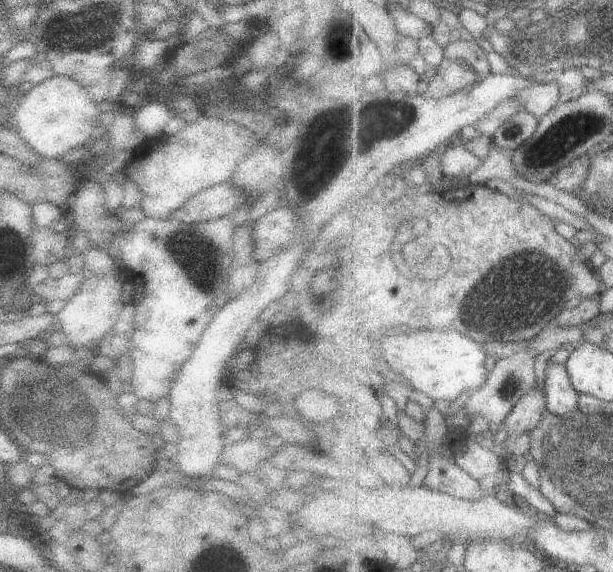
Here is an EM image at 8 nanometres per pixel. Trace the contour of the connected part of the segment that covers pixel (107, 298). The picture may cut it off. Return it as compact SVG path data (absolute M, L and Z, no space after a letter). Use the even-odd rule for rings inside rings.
M116 276L86 278L82 290L76 291L66 302L64 310L58 314L59 330L64 330L66 342L74 348L94 350L100 346L102 338L110 334L120 312L122 312L122 284Z

